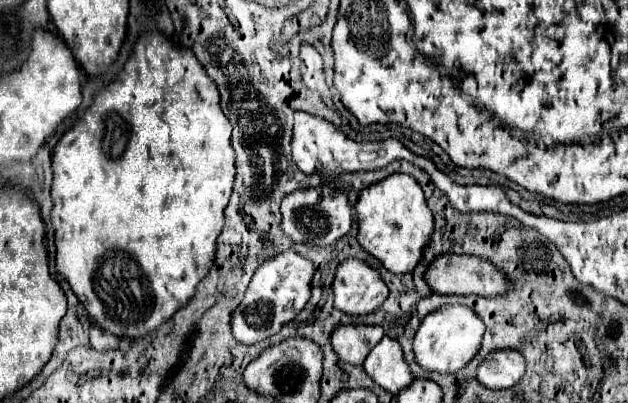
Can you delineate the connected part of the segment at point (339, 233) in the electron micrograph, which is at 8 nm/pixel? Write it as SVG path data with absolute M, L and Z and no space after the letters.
M329 185L293 191L281 203L281 231L293 243L305 243L305 245L311 243L315 247L329 247L349 233L351 223L353 223L353 209L347 197Z

